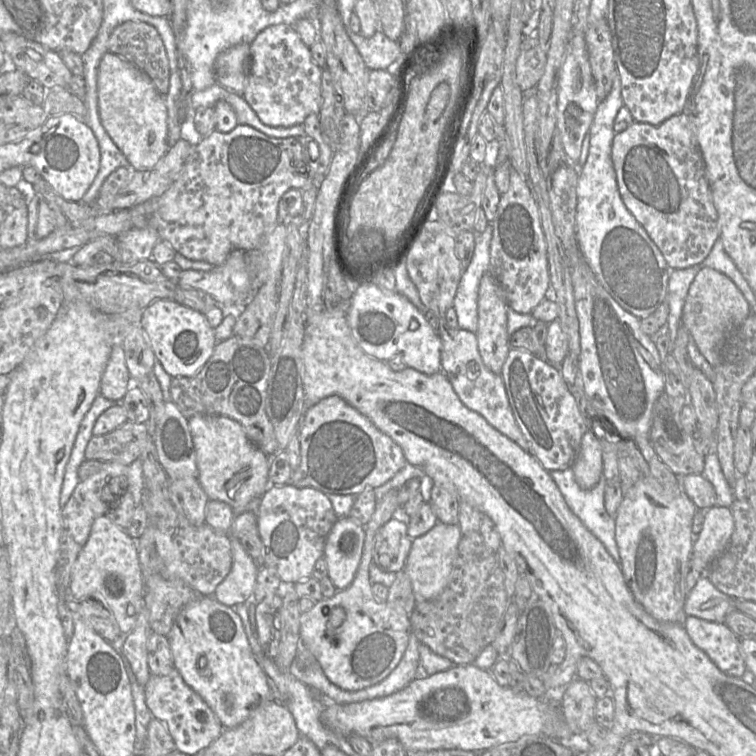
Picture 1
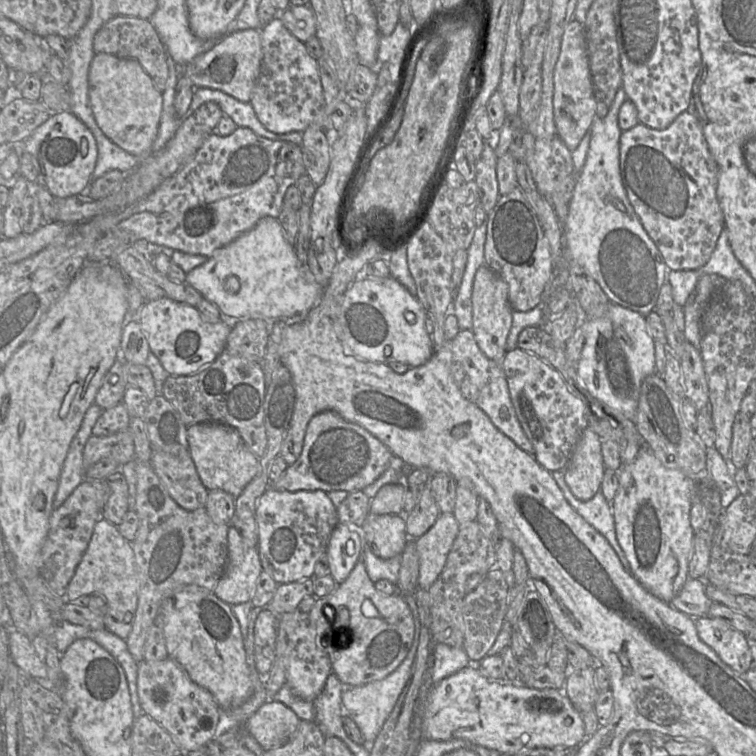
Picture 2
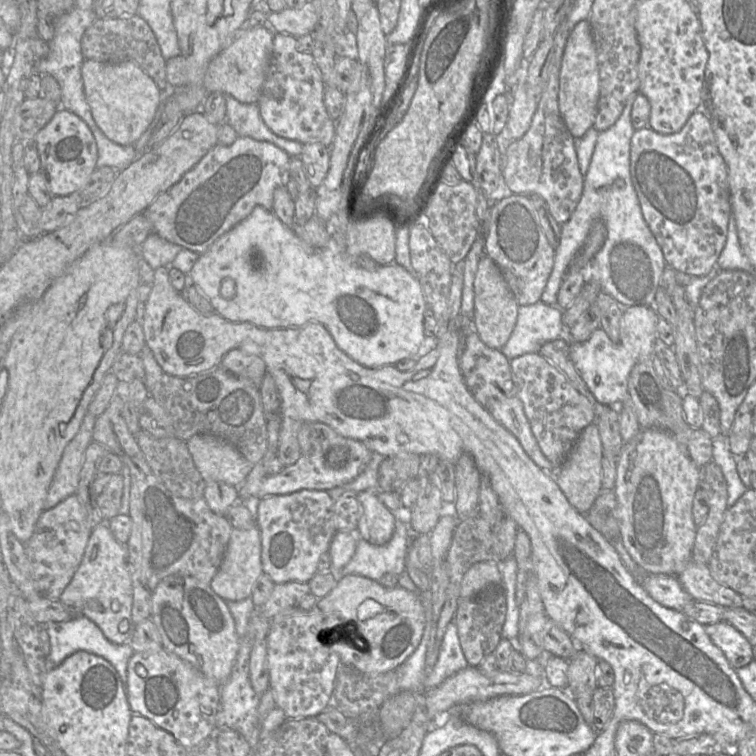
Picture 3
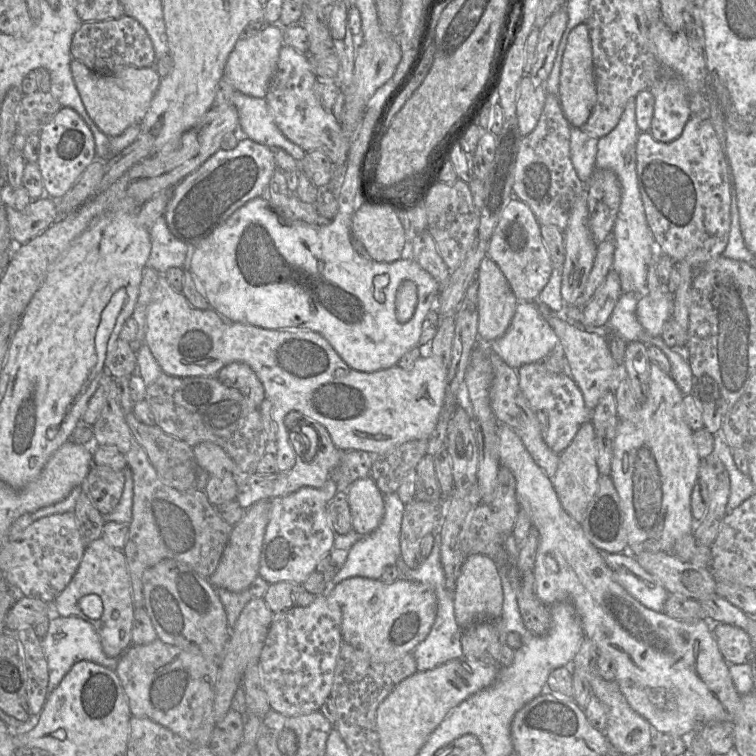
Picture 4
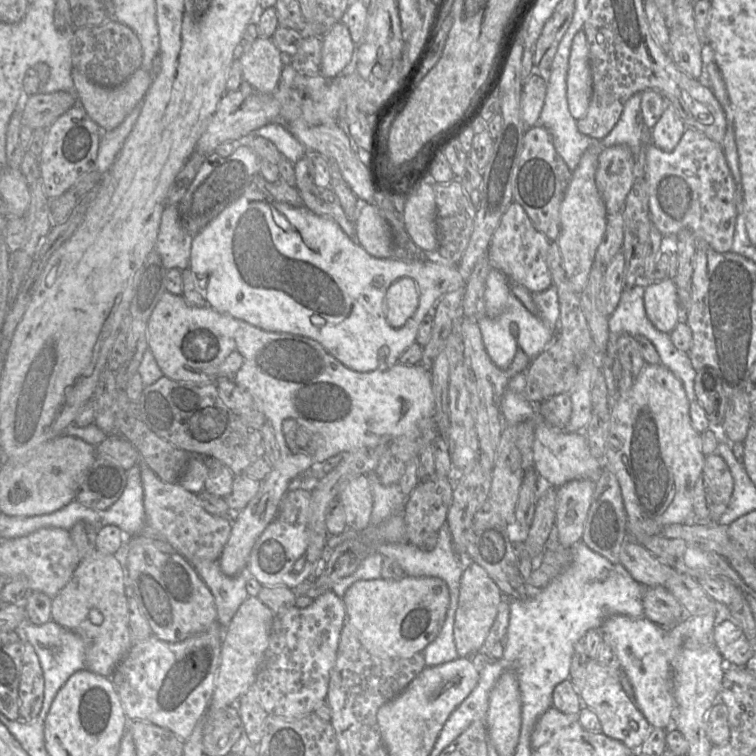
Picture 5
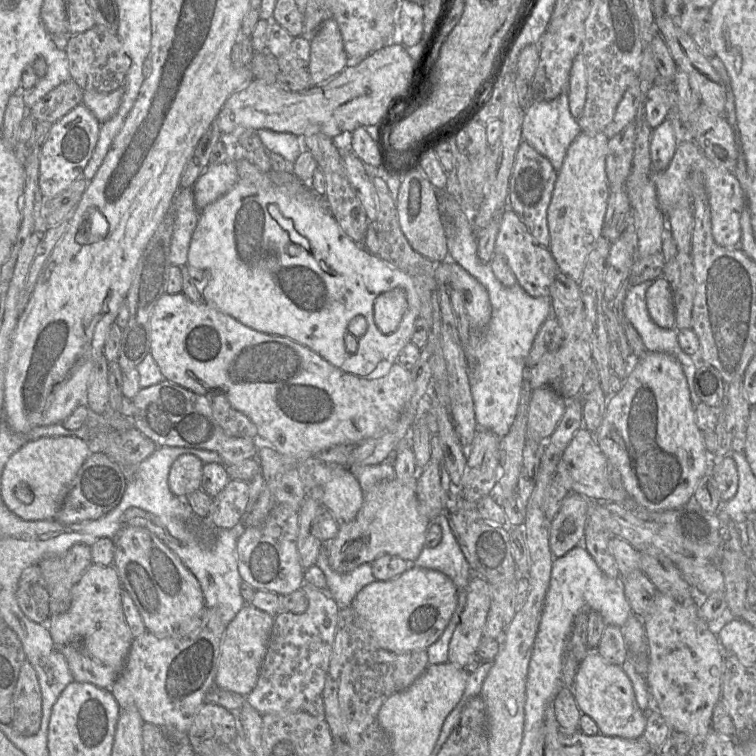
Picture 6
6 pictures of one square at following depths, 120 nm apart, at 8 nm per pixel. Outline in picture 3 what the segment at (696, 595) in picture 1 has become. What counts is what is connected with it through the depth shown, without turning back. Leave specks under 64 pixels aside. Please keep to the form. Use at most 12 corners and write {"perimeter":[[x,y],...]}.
{"perimeter":[[644,574],[656,602],[682,612],[693,599],[675,575]]}

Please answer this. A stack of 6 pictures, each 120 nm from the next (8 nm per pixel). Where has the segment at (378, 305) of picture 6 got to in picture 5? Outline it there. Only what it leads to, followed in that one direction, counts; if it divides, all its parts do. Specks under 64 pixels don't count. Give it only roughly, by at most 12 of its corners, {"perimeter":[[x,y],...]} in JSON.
{"perimeter":[[409,277],[388,289],[383,308],[393,328],[417,310],[419,292]]}

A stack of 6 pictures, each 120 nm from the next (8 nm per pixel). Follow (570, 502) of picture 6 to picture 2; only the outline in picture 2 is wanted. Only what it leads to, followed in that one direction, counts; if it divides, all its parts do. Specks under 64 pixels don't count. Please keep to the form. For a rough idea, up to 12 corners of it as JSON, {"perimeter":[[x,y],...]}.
{"perimeter":[[588,426],[564,470],[577,499],[588,501],[604,473],[601,438]]}

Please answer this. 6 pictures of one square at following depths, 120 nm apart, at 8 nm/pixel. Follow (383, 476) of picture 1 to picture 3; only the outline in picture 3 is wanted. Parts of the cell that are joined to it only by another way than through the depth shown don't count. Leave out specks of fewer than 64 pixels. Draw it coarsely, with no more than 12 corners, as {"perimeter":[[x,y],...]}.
{"perimeter":[[322,422],[299,430],[300,458],[265,477],[256,502],[327,491],[364,471],[373,452]]}

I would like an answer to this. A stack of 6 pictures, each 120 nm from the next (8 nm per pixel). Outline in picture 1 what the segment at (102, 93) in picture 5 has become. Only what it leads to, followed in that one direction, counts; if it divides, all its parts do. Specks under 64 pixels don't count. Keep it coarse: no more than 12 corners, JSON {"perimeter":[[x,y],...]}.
{"perimeter":[[106,52],[97,72],[103,128],[132,171],[168,150],[152,80]]}

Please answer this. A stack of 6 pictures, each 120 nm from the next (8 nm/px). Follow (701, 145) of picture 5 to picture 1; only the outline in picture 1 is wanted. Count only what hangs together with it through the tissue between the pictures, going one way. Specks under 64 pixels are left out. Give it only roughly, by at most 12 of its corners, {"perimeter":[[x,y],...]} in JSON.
{"perimeter":[[690,118],[634,121],[611,158],[624,205],[672,269],[720,221]]}

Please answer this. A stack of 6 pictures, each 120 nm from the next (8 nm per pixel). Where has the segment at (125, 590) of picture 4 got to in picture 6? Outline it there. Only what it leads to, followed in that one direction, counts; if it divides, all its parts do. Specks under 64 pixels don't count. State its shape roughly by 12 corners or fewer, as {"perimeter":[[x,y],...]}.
{"perimeter":[[113,565],[49,618],[74,681],[110,689],[134,637]]}

